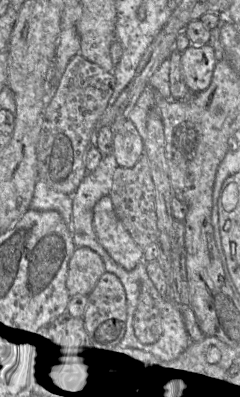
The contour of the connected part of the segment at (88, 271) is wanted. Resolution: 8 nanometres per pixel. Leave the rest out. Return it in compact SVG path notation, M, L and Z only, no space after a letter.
M77 247L68 265L66 288L69 295L87 296L105 272L100 255L88 247Z

